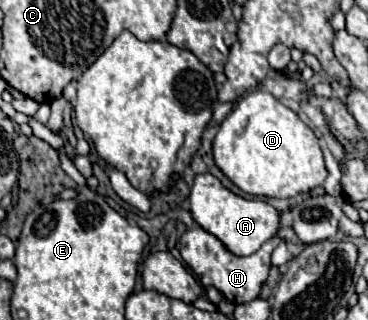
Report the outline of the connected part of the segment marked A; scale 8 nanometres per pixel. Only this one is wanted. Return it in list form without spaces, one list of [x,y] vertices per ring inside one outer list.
[[[197,174],[191,188],[191,216],[193,220],[215,234],[233,254],[247,256],[259,250],[263,242],[279,232],[279,212],[265,200],[249,200],[227,190],[213,174]]]

